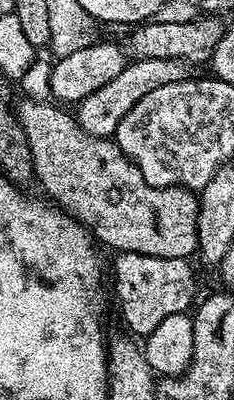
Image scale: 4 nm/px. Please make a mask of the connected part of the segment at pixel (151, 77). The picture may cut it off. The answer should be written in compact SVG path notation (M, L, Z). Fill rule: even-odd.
M137 58L122 68L115 79L110 80L77 104L77 122L86 133L95 137L109 138L115 134L122 116L126 115L143 95L148 95L155 88L187 80L191 76L189 69L191 69L189 62L184 60Z

